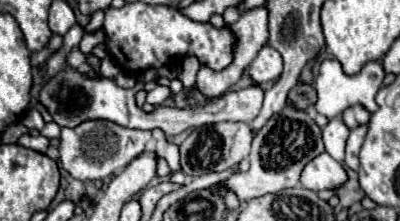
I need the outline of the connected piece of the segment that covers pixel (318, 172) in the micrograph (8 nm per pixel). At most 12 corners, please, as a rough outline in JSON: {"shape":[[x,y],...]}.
{"shape":[[330,154],[312,158],[300,184],[310,190],[338,188],[346,170]]}

